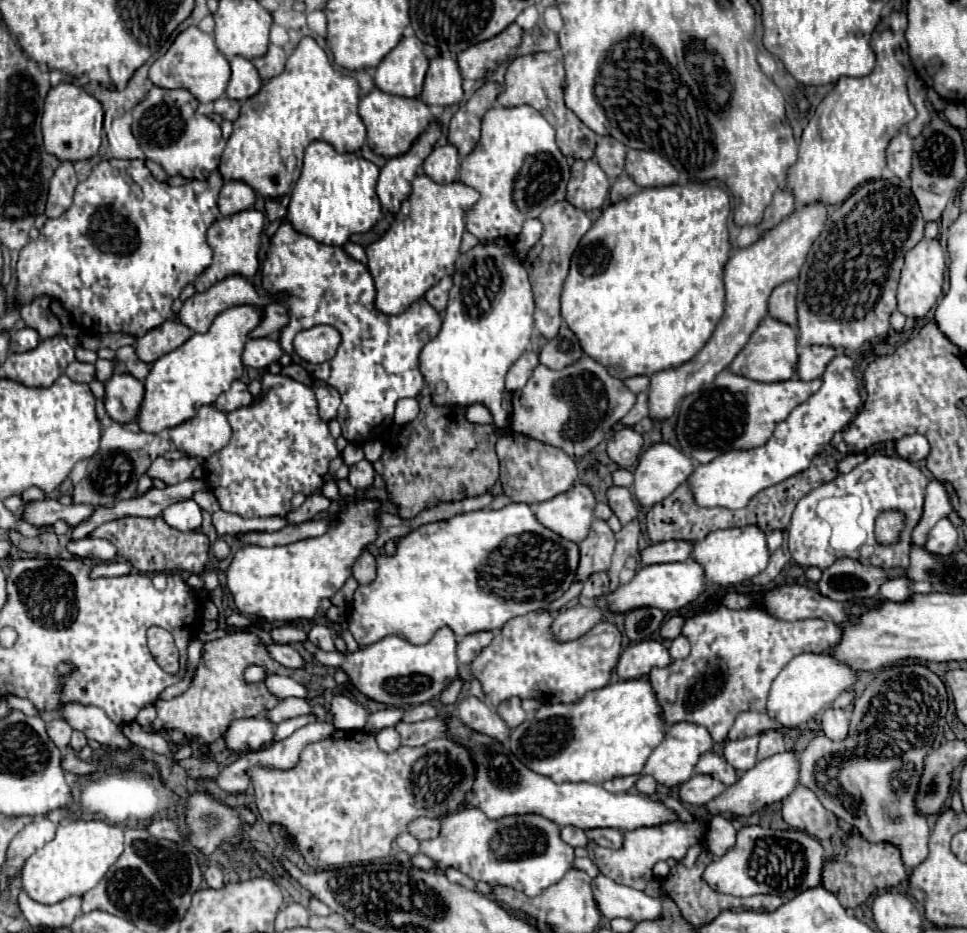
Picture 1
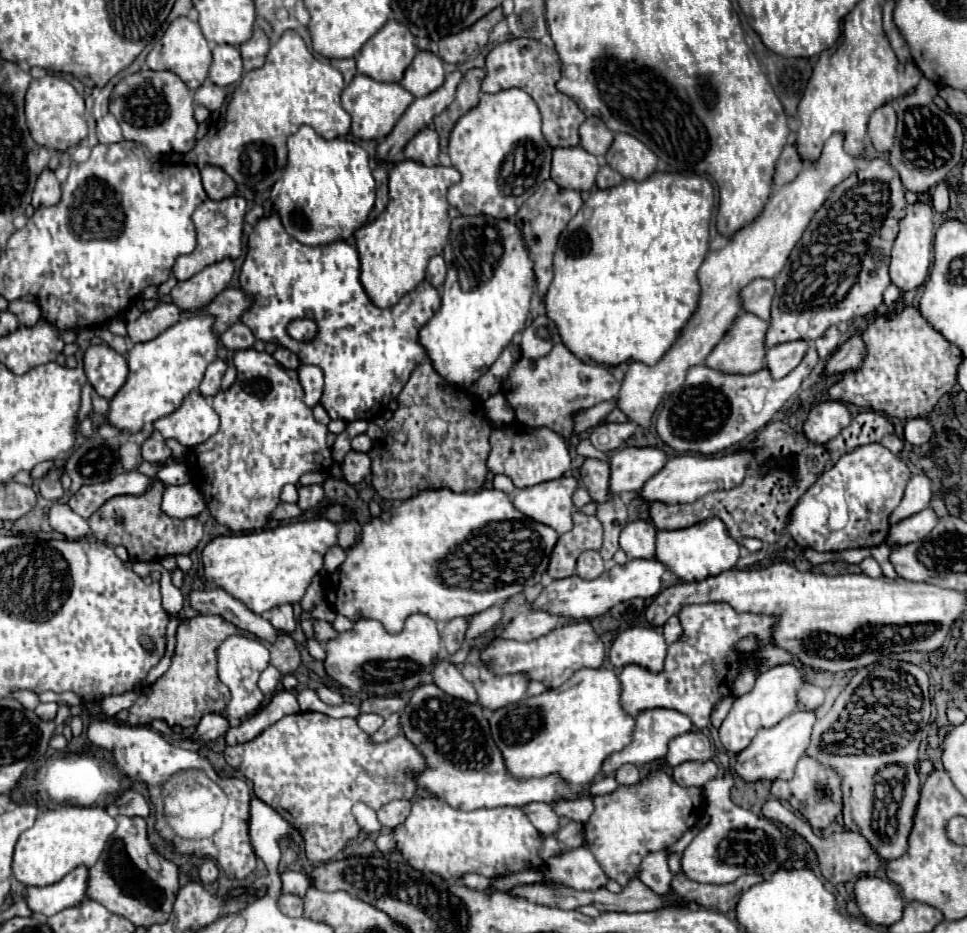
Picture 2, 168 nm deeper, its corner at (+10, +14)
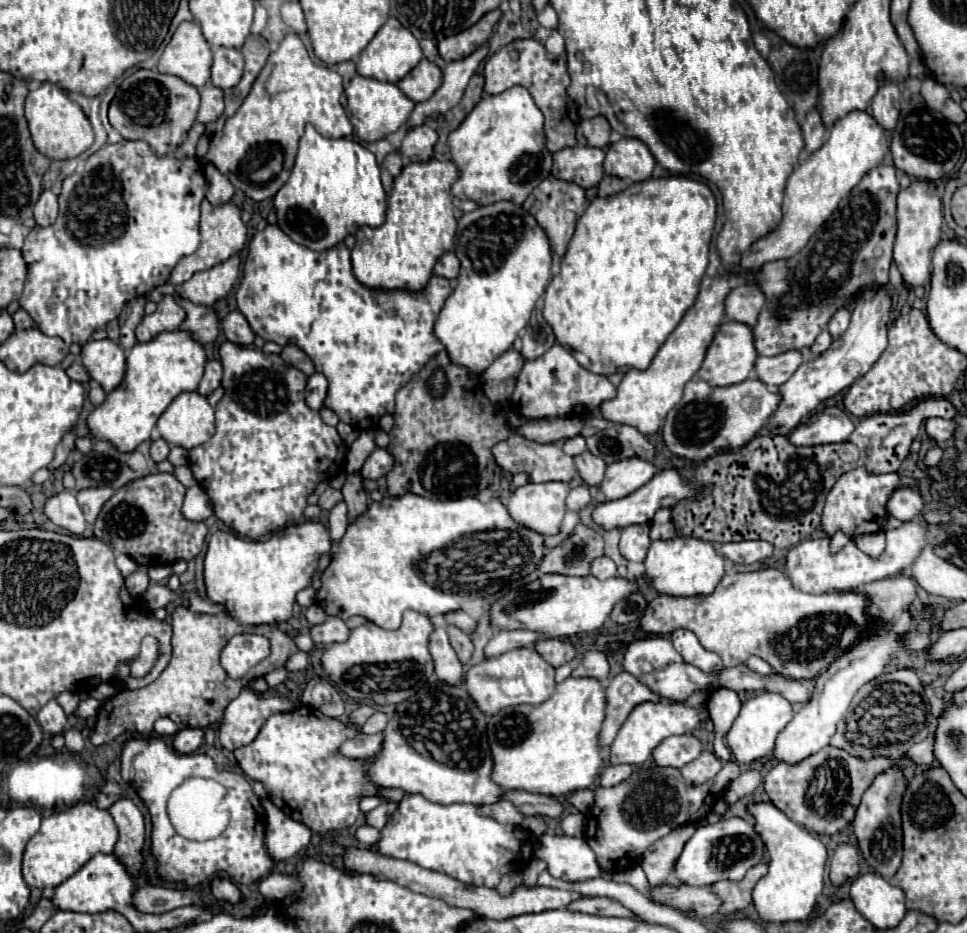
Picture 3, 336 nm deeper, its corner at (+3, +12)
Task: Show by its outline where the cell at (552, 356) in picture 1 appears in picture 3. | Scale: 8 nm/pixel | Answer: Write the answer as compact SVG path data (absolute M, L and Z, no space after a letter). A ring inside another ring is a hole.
M538 323L536 327L528 325L522 335L520 353L524 359L536 359L542 353L546 353L554 343L556 343L556 339L554 339L554 333L548 323Z

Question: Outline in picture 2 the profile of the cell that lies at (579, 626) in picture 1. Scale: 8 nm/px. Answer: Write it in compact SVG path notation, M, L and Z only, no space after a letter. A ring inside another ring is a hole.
M525 609L517 617L513 617L513 621L503 629L501 637L515 639L515 641L531 641L553 631L557 623L559 623L559 617L553 613Z

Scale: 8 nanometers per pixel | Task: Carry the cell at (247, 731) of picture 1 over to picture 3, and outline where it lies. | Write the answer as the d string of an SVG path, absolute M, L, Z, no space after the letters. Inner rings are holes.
M184 727L180 729L176 735L174 735L174 741L172 741L172 749L178 751L178 753L194 753L202 747L202 737L204 737L204 731L202 729L190 729L190 727Z

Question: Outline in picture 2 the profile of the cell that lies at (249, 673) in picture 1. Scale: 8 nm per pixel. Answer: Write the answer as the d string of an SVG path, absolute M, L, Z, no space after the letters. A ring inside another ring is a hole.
M235 635L229 637L227 641L223 641L223 645L219 647L217 653L217 661L219 661L219 679L231 689L231 703L225 709L225 715L229 717L231 725L239 725L243 719L255 715L261 707L263 707L263 693L257 687L258 676L270 662L270 652L267 647L253 637L243 637L243 635Z

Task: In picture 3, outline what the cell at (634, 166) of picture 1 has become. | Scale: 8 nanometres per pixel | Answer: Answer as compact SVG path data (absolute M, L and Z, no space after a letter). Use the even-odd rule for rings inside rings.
M622 137L618 143L612 143L606 151L604 159L604 173L614 175L620 179L632 181L646 181L652 175L656 161L650 149L632 137Z

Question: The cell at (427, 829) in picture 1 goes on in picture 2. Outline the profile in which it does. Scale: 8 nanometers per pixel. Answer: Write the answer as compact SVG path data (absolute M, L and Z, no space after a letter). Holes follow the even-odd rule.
M401 799L401 801L387 803L383 809L377 811L377 817L383 823L383 827L395 829L397 825L401 825L409 817L409 813L411 813L411 801Z

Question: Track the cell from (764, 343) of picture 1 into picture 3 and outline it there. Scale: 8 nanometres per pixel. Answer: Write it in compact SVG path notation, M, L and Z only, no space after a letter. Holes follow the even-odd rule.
M722 321L722 325L718 327L702 367L698 369L696 377L710 383L712 387L724 387L724 385L734 385L734 383L742 383L742 379L748 379L754 371L754 361L756 361L758 353L754 351L754 337L752 337L752 329L746 327L744 323L734 323L734 321Z

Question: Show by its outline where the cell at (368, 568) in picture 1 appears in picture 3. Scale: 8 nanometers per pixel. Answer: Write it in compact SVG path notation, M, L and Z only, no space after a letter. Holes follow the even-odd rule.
M352 473L352 475L346 477L346 483L342 487L342 495L344 495L344 501L348 505L348 519L350 521L366 511L368 495L364 491L362 475L360 473Z

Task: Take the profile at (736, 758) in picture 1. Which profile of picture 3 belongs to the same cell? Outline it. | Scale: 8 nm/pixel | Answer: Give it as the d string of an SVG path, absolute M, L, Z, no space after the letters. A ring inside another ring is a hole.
M764 691L764 693L756 695L756 697L752 697L752 699L748 699L742 705L738 717L734 719L732 729L726 735L726 743L728 743L734 759L738 763L750 765L756 759L768 757L774 751L776 735L790 723L790 719L792 719L792 703L782 699L782 695L778 695L778 693Z

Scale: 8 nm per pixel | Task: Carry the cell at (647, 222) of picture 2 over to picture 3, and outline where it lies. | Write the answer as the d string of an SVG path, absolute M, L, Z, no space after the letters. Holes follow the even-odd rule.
M678 175L660 177L660 179L646 179L642 183L634 183L626 191L620 191L620 193L610 195L606 199L600 199L600 197L594 199L576 223L576 231L568 243L560 273L546 287L542 315L548 321L548 325L552 327L556 341L562 347L566 347L582 367L586 367L588 371L594 371L594 373L610 375L610 373L614 373L614 369L620 371L624 367L626 369L646 369L650 365L652 357L658 353L660 345L666 341L666 337L674 331L674 327L680 323L684 313L696 301L700 281L702 281L706 267L708 267L708 249L710 249L710 241L712 241L714 219L716 219L716 201L714 201L714 195L708 189L708 185L688 179L688 177L678 177Z

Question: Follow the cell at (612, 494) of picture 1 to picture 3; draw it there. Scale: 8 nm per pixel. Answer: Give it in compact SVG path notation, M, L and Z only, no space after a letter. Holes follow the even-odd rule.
M584 451L572 459L586 485L598 485L602 481L602 475L606 471L606 463L602 459L592 455L590 451Z

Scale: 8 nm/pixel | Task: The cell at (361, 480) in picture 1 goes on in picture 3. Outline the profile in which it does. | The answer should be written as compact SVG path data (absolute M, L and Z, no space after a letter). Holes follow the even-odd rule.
M376 447L376 449L370 453L370 457L366 459L366 463L364 463L364 467L362 467L360 473L362 473L364 479L376 481L376 479L384 477L392 467L394 467L394 457L392 457L392 453L388 453L386 449Z

